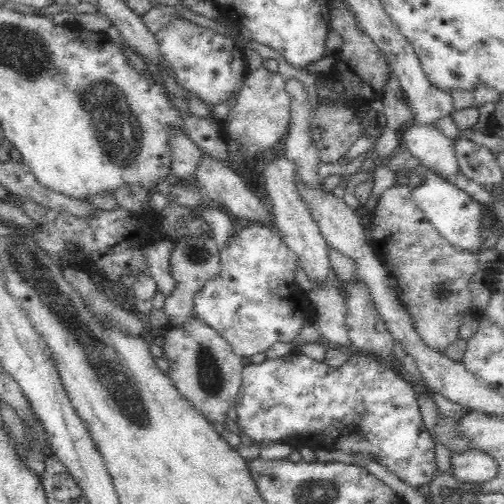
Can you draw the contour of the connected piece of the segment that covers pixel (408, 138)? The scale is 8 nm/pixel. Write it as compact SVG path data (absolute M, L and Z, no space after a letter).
M431 124L410 125L402 135L402 147L448 181L453 182L459 170L452 139Z

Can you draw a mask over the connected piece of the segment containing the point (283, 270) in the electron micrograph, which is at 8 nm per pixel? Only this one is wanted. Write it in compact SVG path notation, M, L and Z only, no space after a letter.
M248 224L240 228L232 237L232 240L219 249L219 275L207 280L202 288L194 295L194 315L214 328L232 348L238 356L250 357L252 354L264 353L276 342L292 343L298 337L306 322L306 314L300 310L298 302L286 302L280 298L288 296L296 290L296 255L281 240L278 232L272 232L271 227L256 224Z

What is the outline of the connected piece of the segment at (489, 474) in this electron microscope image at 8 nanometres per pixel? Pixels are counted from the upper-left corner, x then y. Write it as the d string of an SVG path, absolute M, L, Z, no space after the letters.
M477 449L452 453L450 464L451 475L462 482L482 484L498 474L498 463L494 458Z

